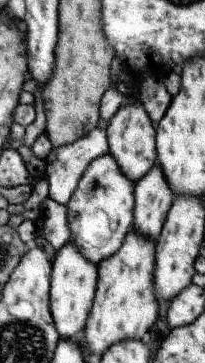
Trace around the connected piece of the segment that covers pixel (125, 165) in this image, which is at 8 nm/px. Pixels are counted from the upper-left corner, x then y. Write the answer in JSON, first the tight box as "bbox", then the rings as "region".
{"bbox":[106,103,155,183],"region":[[[139,103],[123,105],[115,111],[115,115],[109,119],[106,128],[106,141],[108,154],[115,159],[121,175],[129,180],[129,183],[137,183],[154,164],[155,153],[155,125],[147,117],[147,113]]]}

